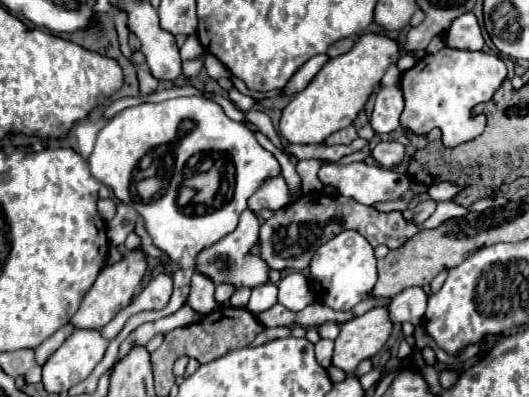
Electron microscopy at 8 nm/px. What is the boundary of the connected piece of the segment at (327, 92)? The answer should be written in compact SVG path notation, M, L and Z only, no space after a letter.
M363 34L357 38L355 46L347 54L331 58L309 82L309 86L297 92L283 108L279 122L281 136L295 144L317 144L333 132L347 128L363 110L369 94L381 82L385 70L397 62L399 52L399 44L387 36Z

